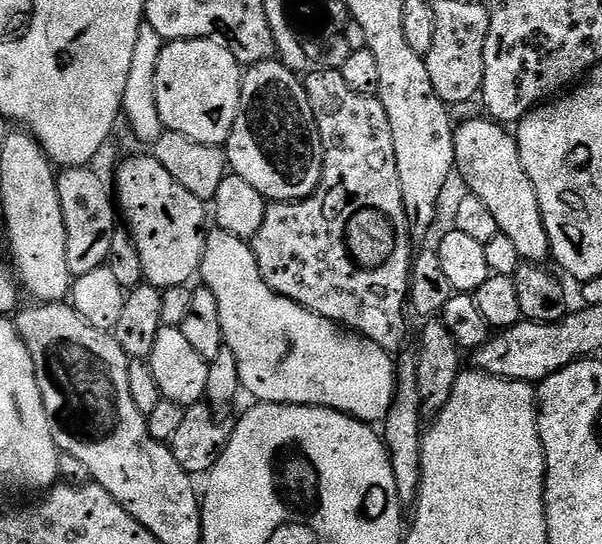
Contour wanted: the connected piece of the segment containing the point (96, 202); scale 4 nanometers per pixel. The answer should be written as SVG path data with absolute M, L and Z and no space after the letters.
M91 166L70 167L61 170L56 177L58 185L58 201L62 205L62 221L66 227L66 265L73 277L82 273L90 273L93 269L105 266L110 257L110 241L114 241L114 233L118 229L118 211L114 206L110 187L104 184L100 175L92 172Z

